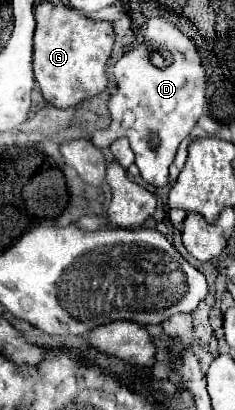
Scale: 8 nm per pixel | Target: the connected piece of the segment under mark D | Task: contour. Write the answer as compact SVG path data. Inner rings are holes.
M152 19L154 35L146 35L142 47L126 51L114 65L118 91L110 97L108 109L112 125L106 131L96 131L92 143L106 149L114 139L126 137L136 153L136 165L146 183L154 187L168 185L168 167L174 161L178 145L190 135L206 105L206 77L192 41L162 19ZM164 53L172 59L168 67L152 65L152 55Z

